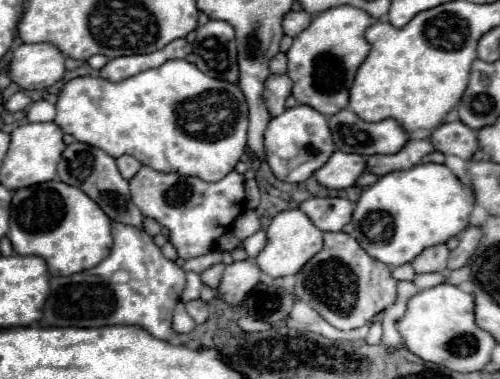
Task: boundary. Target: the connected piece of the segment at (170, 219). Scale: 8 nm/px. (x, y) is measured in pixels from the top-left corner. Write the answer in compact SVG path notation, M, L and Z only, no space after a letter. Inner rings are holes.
M143 166L131 178L131 196L143 216L155 218L169 230L171 244L179 250L179 258L189 260L215 250L217 240L229 232L235 218L243 212L245 178L235 170L219 182L203 182L195 176L179 176L175 172L157 172Z

